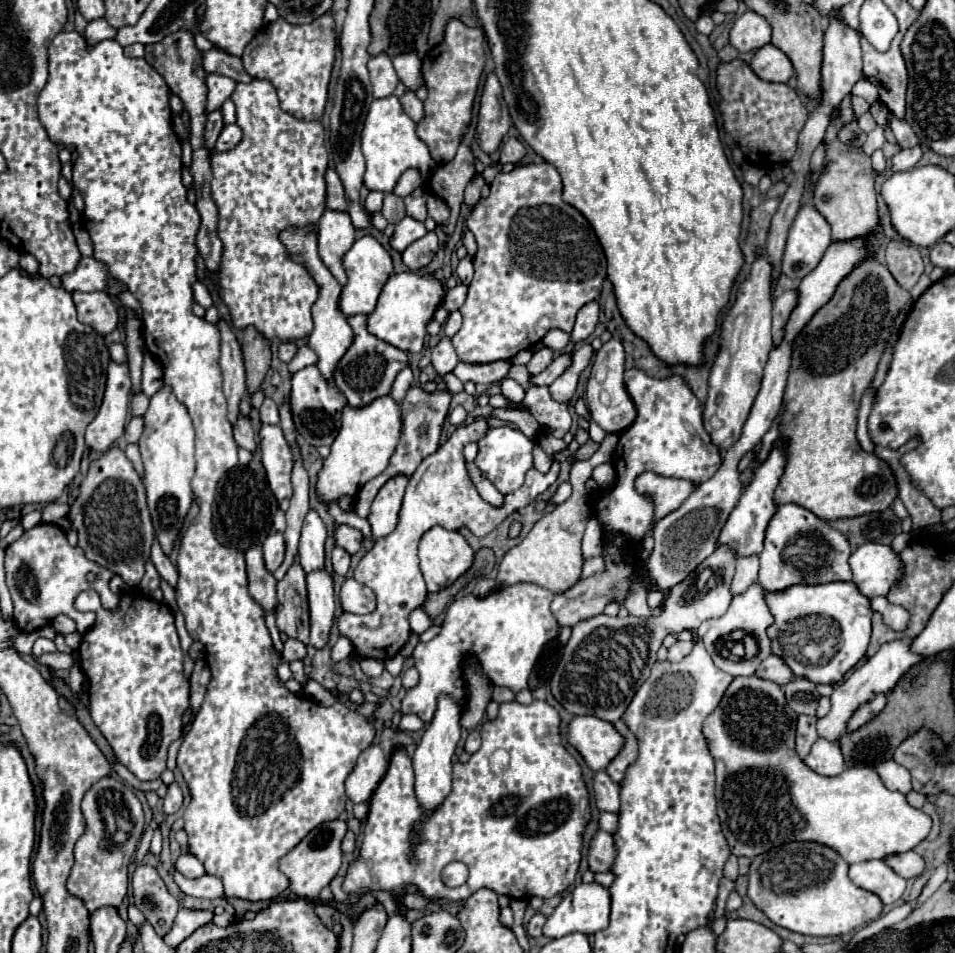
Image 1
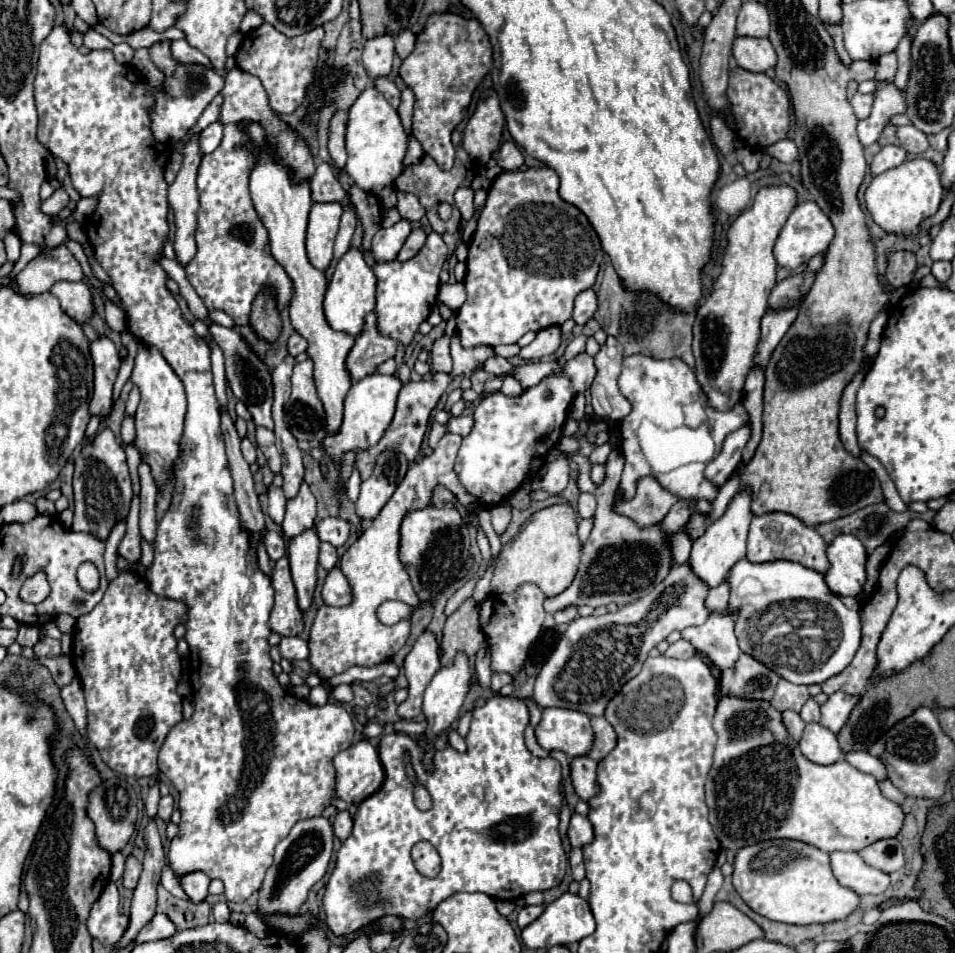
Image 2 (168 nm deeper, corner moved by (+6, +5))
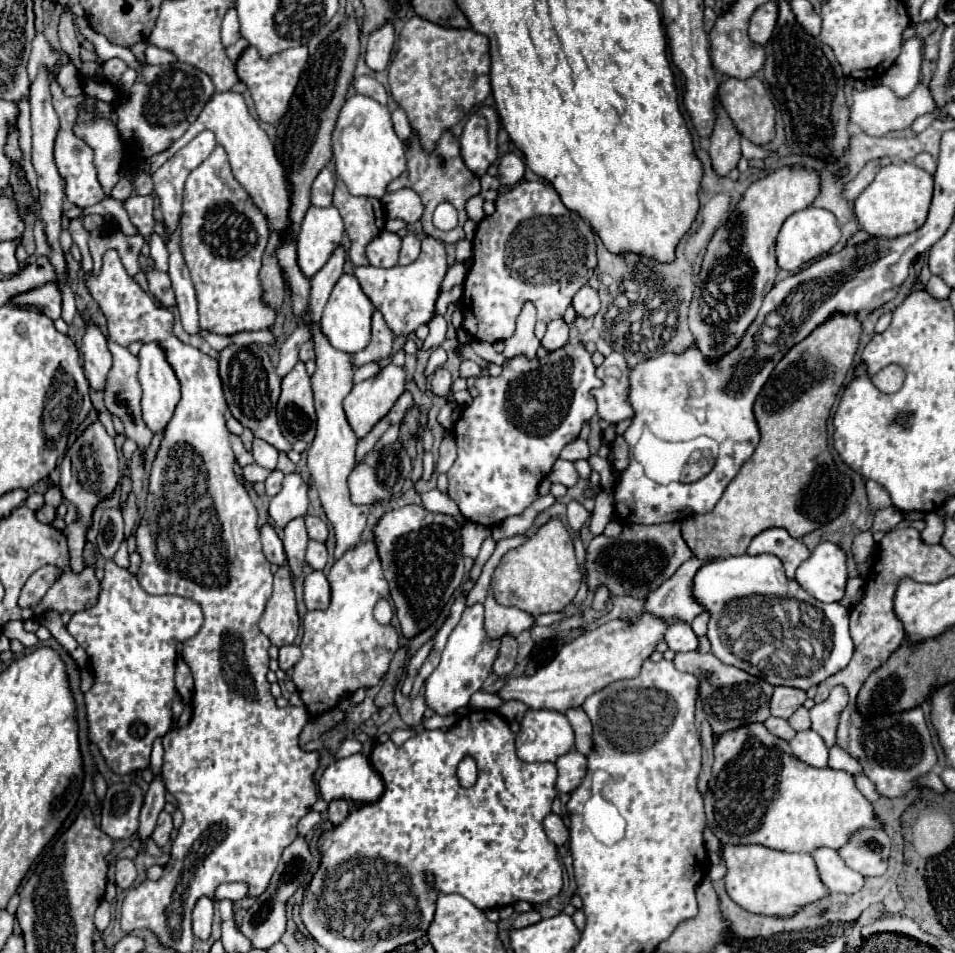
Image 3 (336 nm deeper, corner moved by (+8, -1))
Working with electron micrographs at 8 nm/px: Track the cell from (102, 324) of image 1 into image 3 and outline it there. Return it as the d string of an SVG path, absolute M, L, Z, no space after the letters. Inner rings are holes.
M45 283L41 287L29 289L25 293L19 293L9 299L9 305L27 305L37 307L41 313L45 313L51 319L61 317L61 293L57 291L55 283Z

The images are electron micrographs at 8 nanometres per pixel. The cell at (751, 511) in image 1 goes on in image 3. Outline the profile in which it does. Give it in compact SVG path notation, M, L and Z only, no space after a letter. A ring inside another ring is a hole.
M693 557L685 561L671 579L661 583L661 587L657 587L645 597L643 609L663 619L665 623L671 623L671 621L691 623L703 611L703 607L689 595L689 579L693 579L701 563L705 561L693 559Z

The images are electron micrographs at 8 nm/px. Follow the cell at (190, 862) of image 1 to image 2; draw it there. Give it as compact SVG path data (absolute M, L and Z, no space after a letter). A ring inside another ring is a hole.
M191 871L179 877L181 887L185 889L185 893L189 895L189 899L193 903L201 903L207 897L207 887L209 887L209 877L203 871Z

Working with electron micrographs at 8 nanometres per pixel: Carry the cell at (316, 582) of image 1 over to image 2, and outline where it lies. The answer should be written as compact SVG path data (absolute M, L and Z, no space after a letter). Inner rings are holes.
M313 529L291 539L289 563L299 597L299 607L301 611L307 611L313 605L313 593L317 585L317 565L319 565L319 537Z

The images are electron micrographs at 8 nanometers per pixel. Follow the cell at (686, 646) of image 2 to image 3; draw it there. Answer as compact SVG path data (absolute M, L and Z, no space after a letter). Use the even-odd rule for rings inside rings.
M699 651L677 653L673 663L679 671L691 673L699 679L699 697L703 701L703 711L707 713L707 721L715 737L751 723L763 723L769 717L769 701L773 685L765 683L763 679L757 679L737 667L725 665L711 653L699 653Z

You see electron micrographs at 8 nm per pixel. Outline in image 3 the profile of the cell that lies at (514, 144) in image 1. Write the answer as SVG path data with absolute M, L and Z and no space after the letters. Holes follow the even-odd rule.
M507 153L499 163L499 181L503 187L513 187L523 179L525 163L515 153Z

